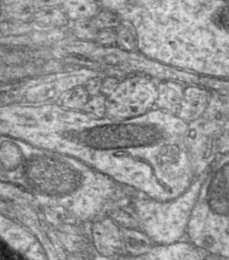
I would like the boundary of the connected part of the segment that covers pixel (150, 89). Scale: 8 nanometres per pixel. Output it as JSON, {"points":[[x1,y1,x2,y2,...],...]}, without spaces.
{"points":[[144,74,126,75,106,100,106,116,128,119,143,115,158,97,157,81]]}

